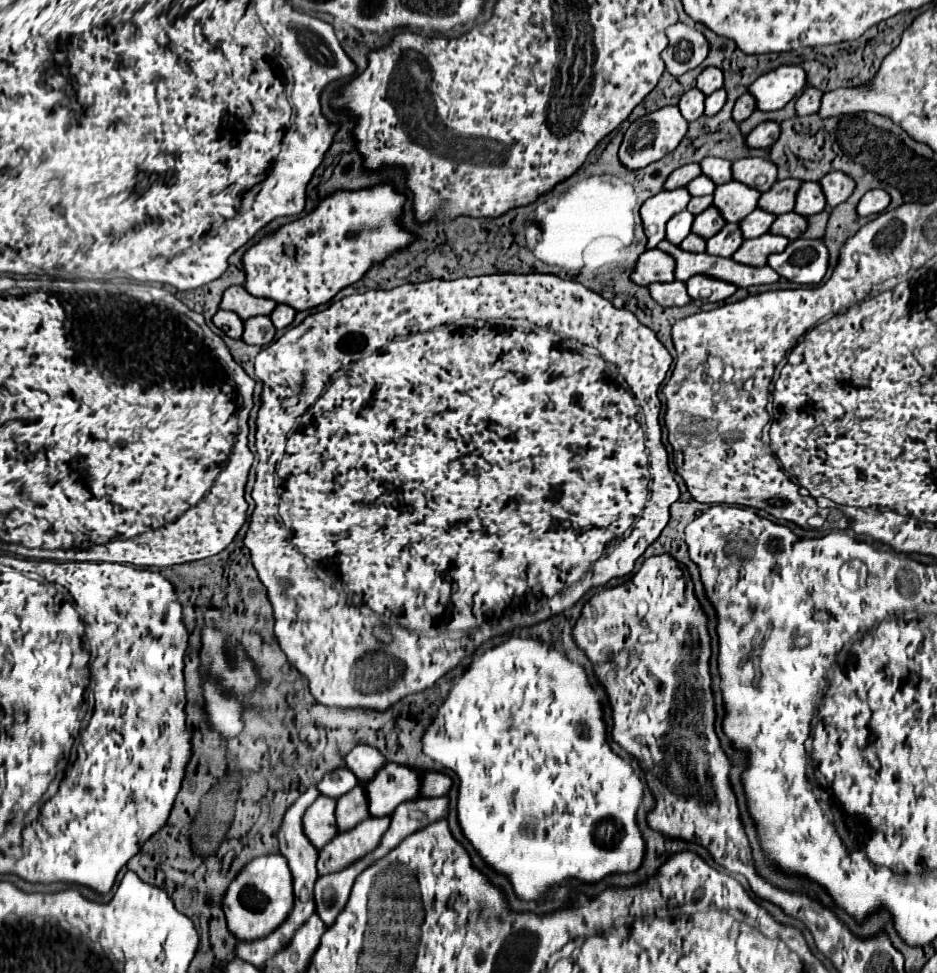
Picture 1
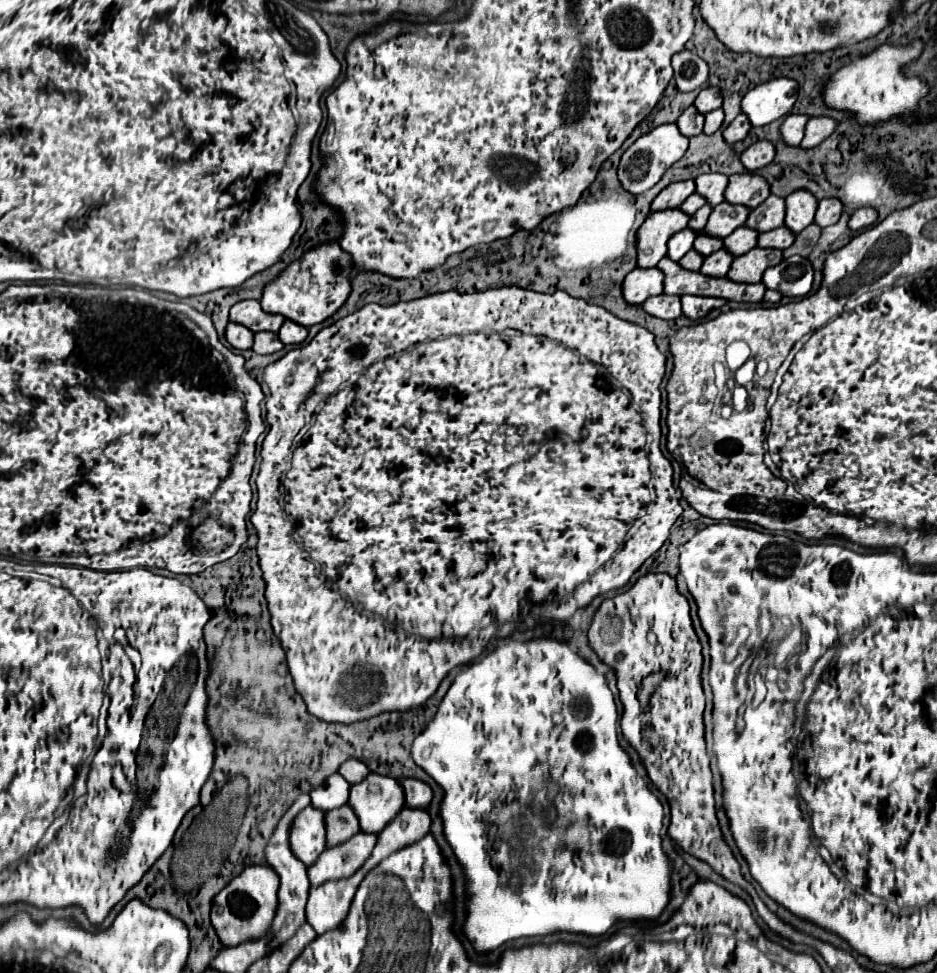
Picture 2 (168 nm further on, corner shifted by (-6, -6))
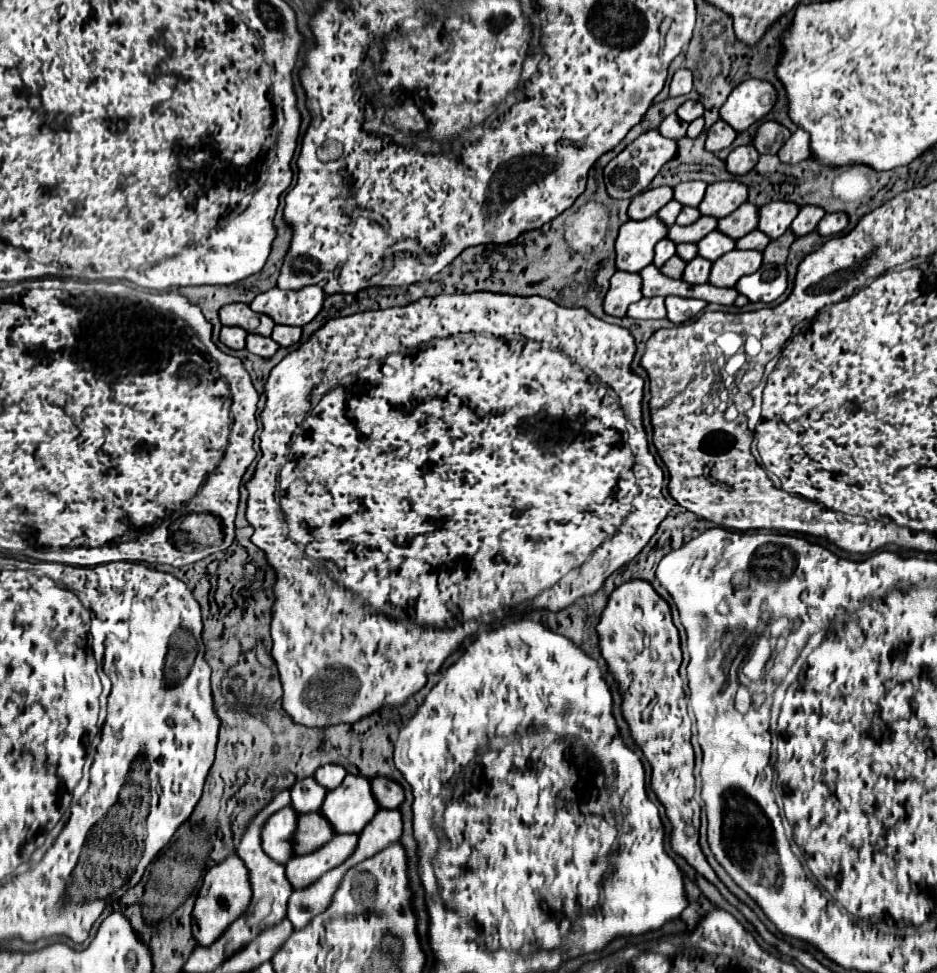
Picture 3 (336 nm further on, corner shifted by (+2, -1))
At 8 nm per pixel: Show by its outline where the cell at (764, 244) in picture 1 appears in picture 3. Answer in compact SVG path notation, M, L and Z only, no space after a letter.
M737 251L721 255L713 261L709 283L715 287L733 287L743 275L751 275L761 267L763 255L759 251Z

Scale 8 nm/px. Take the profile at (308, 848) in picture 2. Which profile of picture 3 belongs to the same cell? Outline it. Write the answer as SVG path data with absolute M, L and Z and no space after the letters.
M283 807L267 819L261 831L263 851L277 863L285 865L293 857L293 833L297 827L297 813L293 807Z

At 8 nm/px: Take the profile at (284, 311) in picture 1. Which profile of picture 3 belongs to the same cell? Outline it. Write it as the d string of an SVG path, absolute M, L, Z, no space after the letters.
M275 325L271 339L275 339L275 343L279 343L281 347L291 347L293 343L299 343L301 329L299 327L287 327L287 325Z

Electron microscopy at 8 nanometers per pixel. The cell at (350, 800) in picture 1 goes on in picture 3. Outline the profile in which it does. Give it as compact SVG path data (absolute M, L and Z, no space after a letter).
M321 813L299 815L299 827L295 829L295 855L307 855L323 847L333 837L333 829Z

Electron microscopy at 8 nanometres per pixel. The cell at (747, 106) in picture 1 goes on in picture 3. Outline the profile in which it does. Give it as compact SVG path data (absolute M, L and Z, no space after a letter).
M721 119L707 131L707 141L705 141L705 149L711 153L719 153L721 149L729 147L735 141L737 133L727 127L727 123L723 123Z

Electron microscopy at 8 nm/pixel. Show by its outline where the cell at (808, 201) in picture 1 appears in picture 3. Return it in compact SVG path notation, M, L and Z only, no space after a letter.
M771 201L769 207L759 209L759 231L765 233L769 239L781 237L791 221L797 217L799 207L795 203L785 203L785 201Z

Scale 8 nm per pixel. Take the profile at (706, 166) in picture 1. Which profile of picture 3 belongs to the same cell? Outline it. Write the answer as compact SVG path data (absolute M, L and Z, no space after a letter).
M703 181L679 183L679 187L673 187L673 199L679 201L681 205L697 207L705 195L705 189L707 189L707 183L703 183Z

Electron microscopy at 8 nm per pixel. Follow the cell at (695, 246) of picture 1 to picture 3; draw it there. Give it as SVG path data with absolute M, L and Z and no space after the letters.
M673 255L673 257L661 267L663 275L669 275L671 279L679 279L679 277L683 275L683 269L685 269L685 261L677 259L677 255Z

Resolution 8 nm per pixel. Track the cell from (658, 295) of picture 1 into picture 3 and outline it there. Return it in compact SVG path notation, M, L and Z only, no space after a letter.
M649 297L633 303L627 311L631 319L663 319L665 317L665 305L663 297Z

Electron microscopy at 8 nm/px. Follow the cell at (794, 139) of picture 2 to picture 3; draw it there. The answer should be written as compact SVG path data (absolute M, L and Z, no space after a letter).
M765 121L765 123L757 129L751 145L753 145L761 155L775 155L775 153L779 151L779 147L781 147L789 137L791 137L791 133L789 133L783 125L775 123L775 121Z

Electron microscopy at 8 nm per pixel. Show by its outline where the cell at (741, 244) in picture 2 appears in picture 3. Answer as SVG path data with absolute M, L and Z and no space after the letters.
M711 231L697 245L699 245L699 257L709 259L709 261L715 261L721 255L725 255L725 253L735 249L735 241L727 239L727 235L723 235L719 231Z

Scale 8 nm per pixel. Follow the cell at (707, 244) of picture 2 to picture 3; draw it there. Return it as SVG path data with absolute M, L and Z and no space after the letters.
M693 243L677 245L677 255L679 255L685 263L689 263L691 259L695 259L695 257L697 257L697 245L693 245Z

